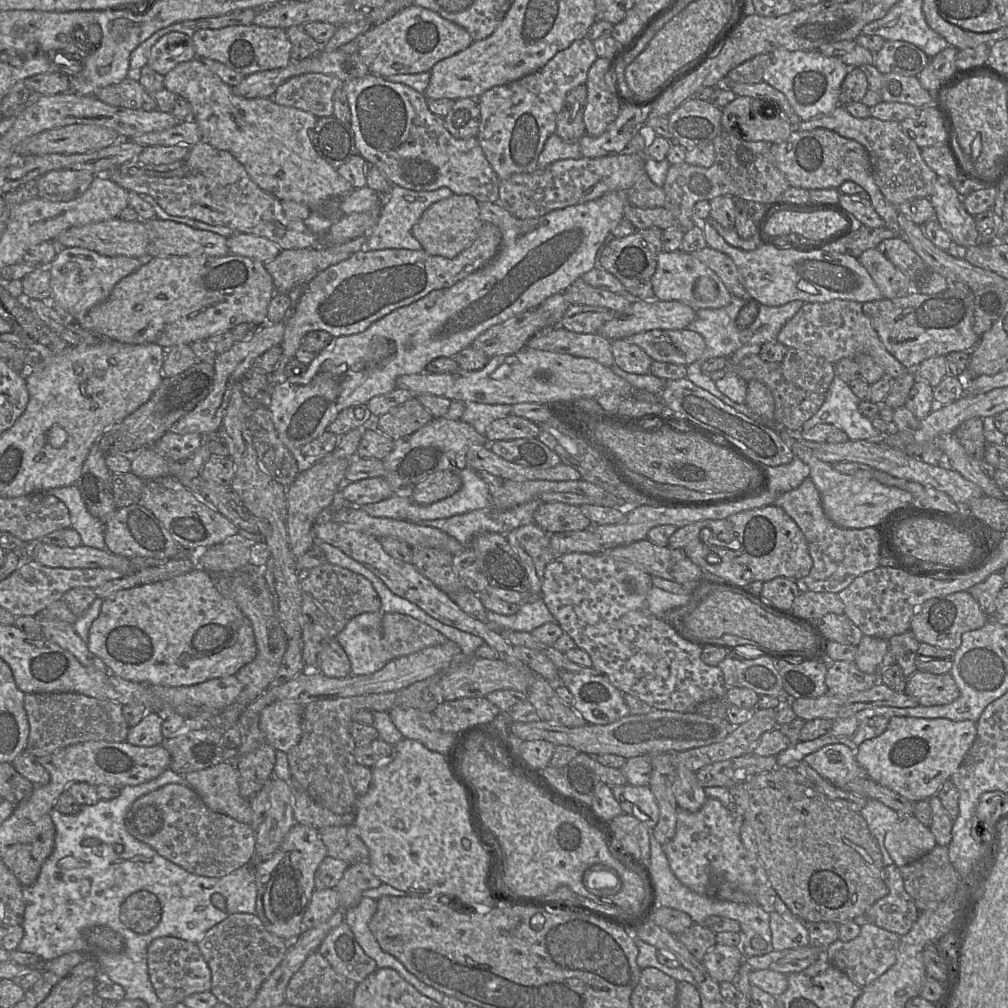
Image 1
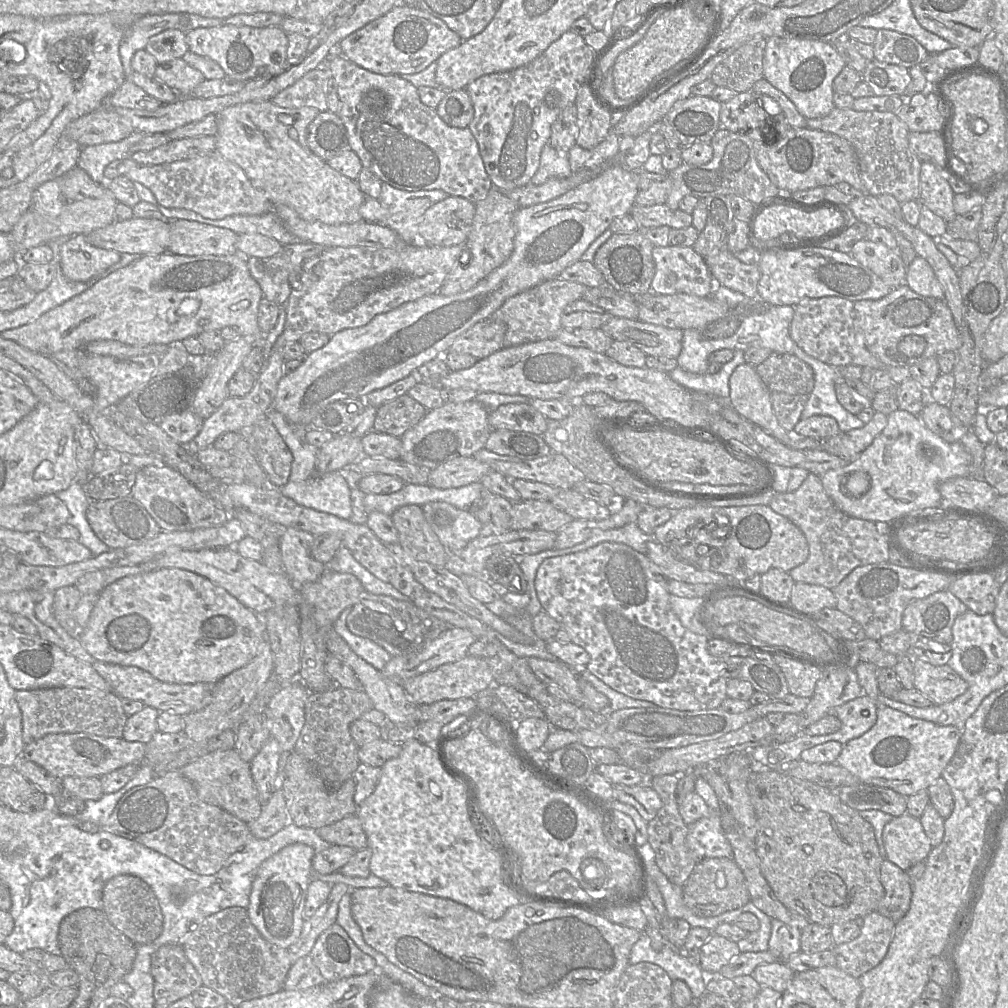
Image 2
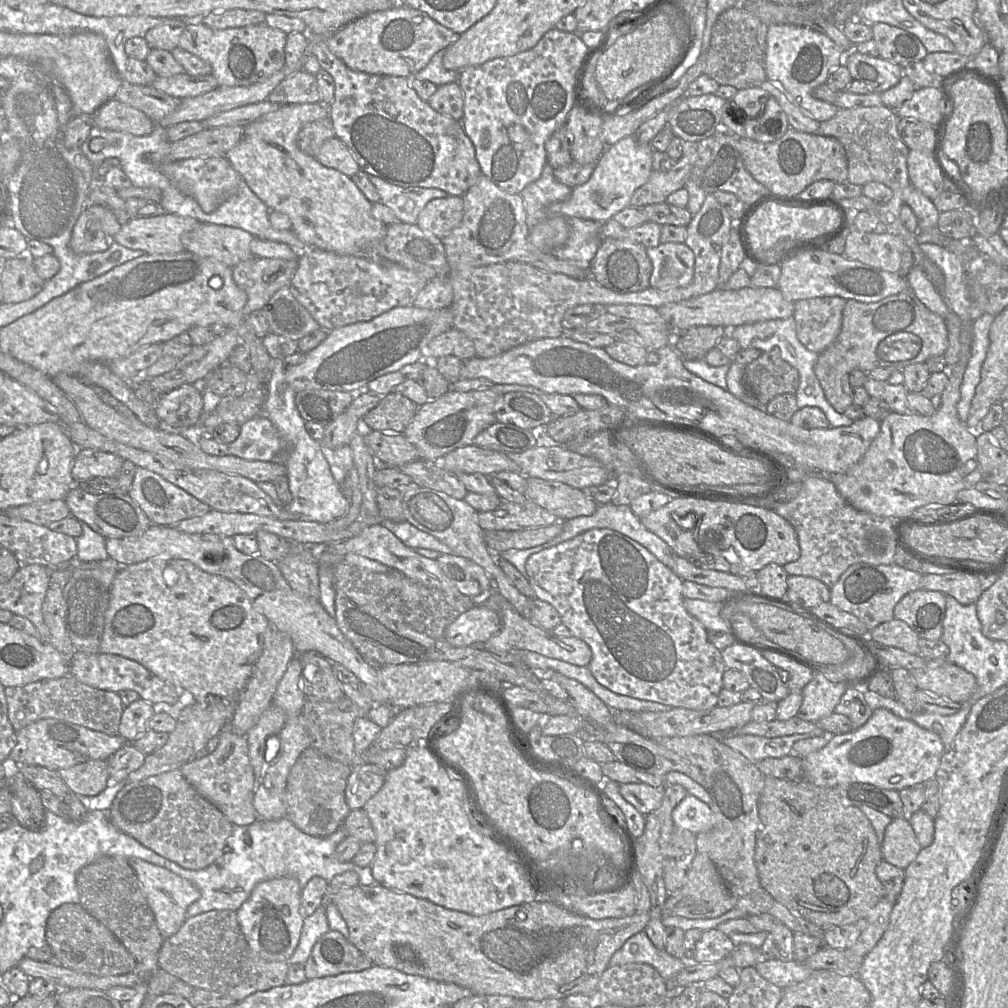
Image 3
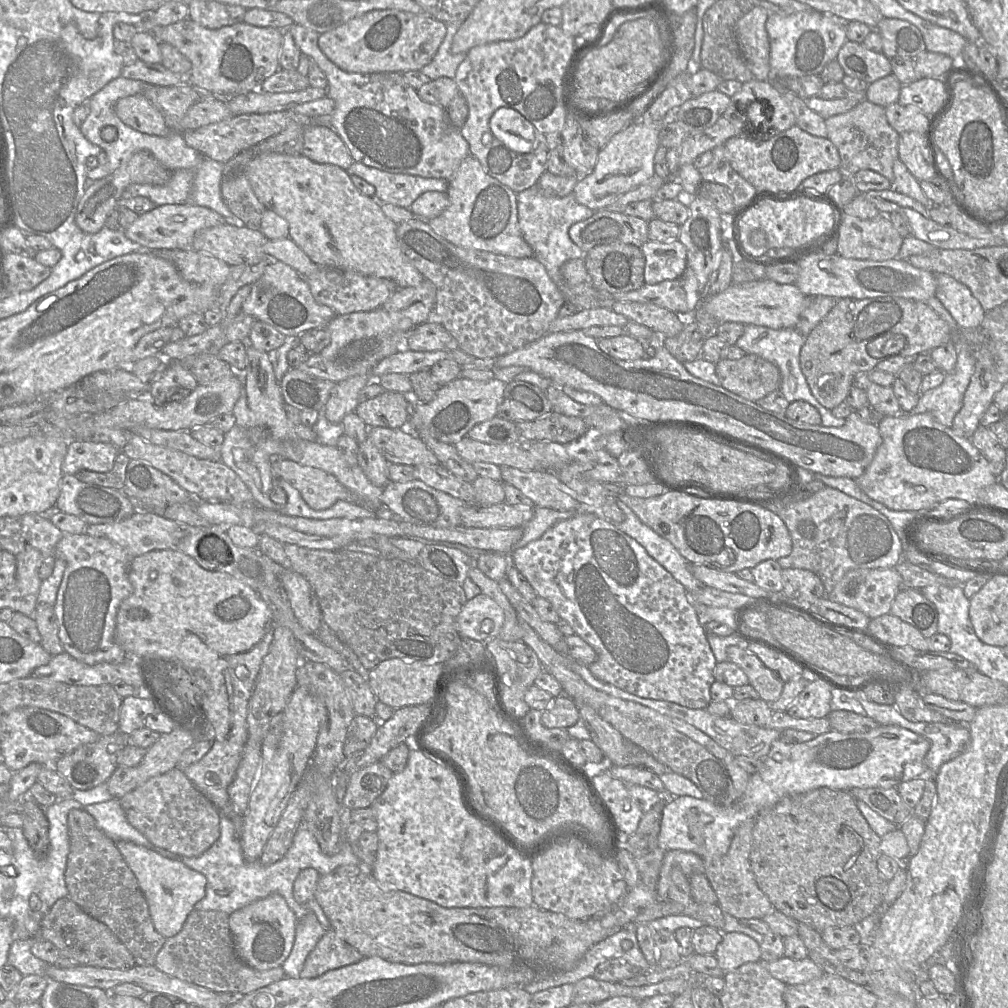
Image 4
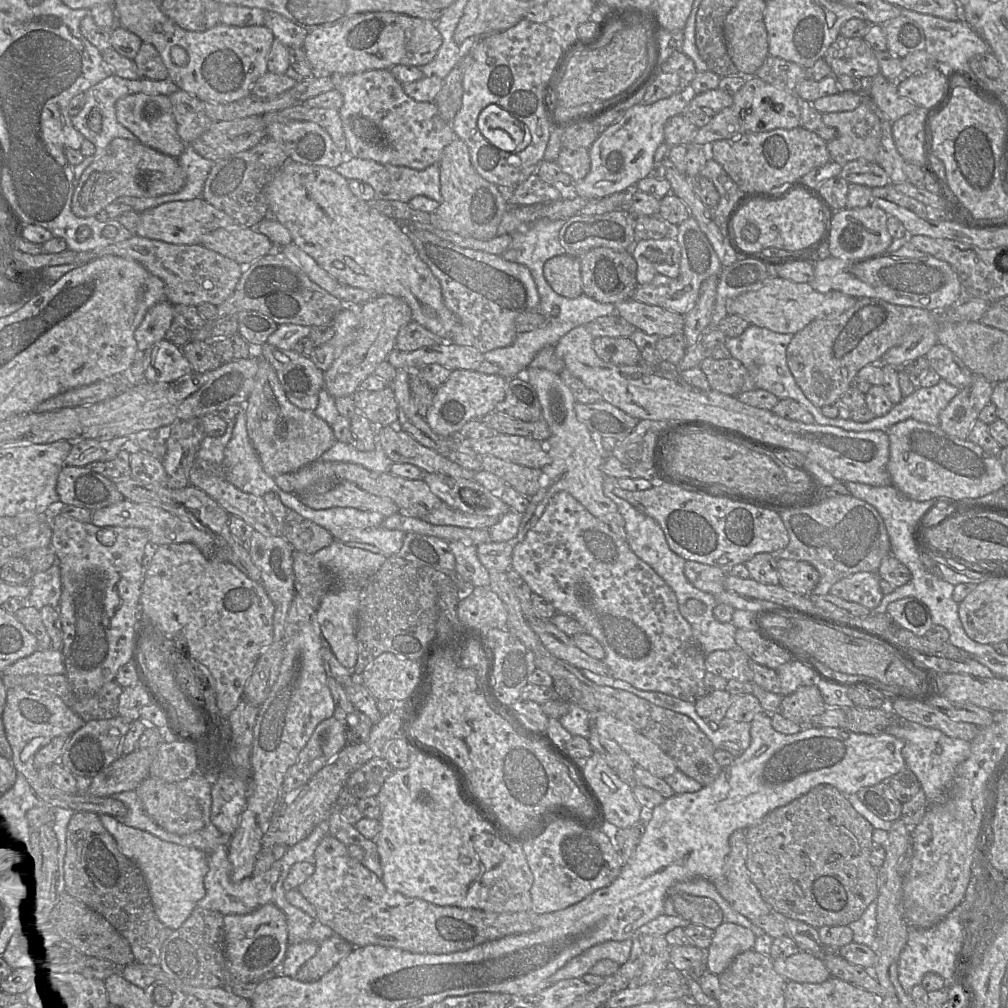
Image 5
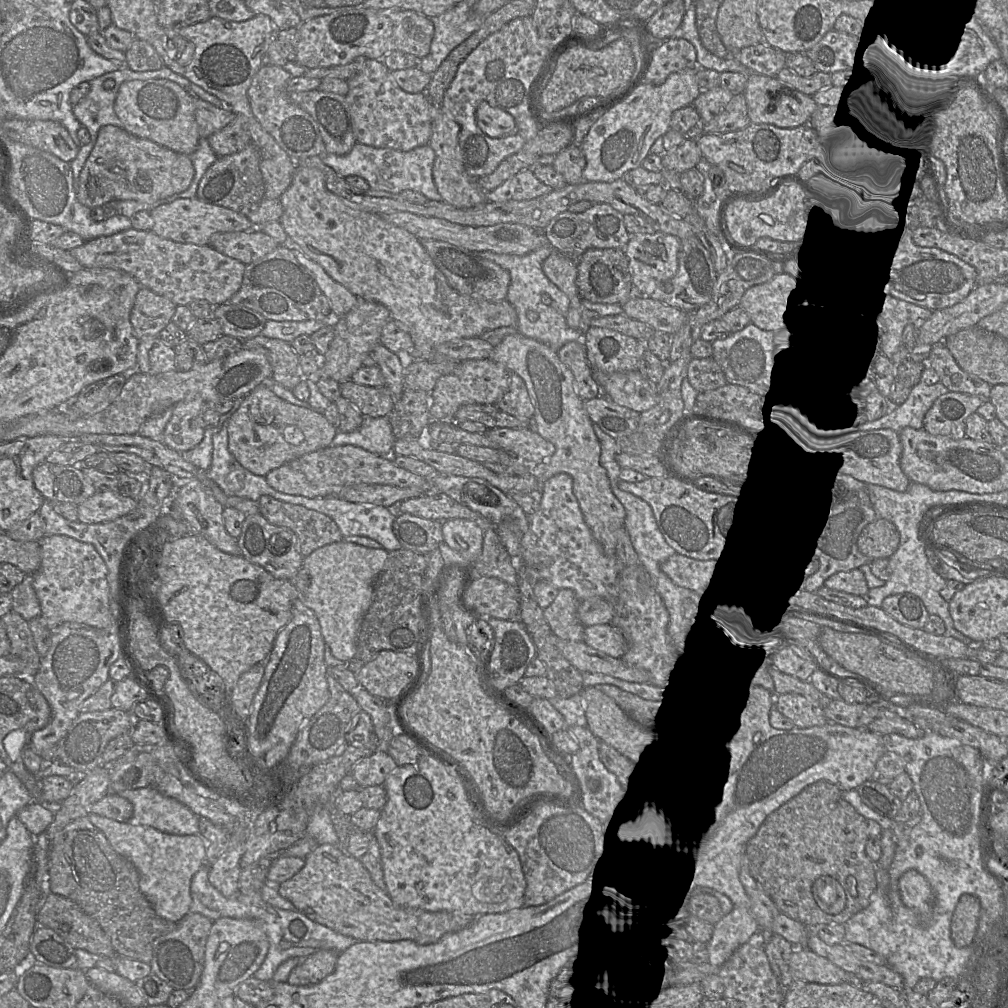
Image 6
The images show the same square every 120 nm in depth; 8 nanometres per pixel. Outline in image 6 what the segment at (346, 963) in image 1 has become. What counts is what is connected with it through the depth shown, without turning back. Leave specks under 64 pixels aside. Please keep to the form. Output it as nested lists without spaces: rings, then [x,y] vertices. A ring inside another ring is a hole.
[[[319,950],[309,955],[291,971],[287,982],[296,986],[319,983],[334,971],[338,954],[333,950]]]

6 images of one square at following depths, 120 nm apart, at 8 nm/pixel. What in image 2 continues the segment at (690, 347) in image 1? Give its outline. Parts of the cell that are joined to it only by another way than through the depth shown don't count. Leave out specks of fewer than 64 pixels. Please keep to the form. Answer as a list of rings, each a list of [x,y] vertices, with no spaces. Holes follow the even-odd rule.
[[[613,316],[601,330],[613,340],[636,346],[646,356],[677,359],[682,350],[683,330],[681,329]]]

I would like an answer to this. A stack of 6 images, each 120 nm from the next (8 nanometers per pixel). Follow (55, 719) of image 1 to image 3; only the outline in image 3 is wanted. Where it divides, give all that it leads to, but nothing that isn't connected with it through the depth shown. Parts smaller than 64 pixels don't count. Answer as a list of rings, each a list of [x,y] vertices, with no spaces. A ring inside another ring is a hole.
[[[68,675],[46,679],[23,686],[5,688],[8,719],[17,732],[23,727],[47,718],[77,724],[109,736],[119,734],[119,725],[124,706],[118,693],[93,688]]]

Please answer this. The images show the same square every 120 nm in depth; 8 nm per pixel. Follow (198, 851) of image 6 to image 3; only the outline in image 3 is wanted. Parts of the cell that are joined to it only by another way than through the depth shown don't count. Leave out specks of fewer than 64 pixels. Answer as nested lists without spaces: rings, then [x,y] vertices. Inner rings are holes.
[[[139,858],[128,860],[141,884],[142,891],[154,913],[157,926],[166,939],[178,932],[187,919],[187,908],[200,897],[199,889],[190,881],[170,870],[151,864]]]

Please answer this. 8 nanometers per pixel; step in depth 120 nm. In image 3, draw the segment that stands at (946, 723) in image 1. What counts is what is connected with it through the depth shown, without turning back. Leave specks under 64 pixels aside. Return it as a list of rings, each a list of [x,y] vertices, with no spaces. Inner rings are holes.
[[[879,708],[863,726],[848,733],[832,735],[822,749],[802,758],[802,780],[826,788],[859,782],[900,791],[935,778],[944,752],[945,747],[938,734]]]

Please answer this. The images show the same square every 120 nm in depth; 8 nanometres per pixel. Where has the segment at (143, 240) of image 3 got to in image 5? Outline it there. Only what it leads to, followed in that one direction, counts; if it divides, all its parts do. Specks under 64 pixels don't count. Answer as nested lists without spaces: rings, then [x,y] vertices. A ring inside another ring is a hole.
[[[203,198],[168,202],[141,213],[140,224],[135,232],[143,238],[176,245],[199,244],[202,236],[219,228],[242,227],[225,212],[216,209]]]

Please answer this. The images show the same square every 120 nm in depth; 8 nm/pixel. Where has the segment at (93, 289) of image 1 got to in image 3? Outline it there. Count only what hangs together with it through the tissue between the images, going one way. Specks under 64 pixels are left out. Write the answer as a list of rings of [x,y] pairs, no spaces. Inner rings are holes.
[[[88,205],[74,225],[69,247],[76,254],[92,254],[108,249],[107,235],[99,219],[89,211]]]

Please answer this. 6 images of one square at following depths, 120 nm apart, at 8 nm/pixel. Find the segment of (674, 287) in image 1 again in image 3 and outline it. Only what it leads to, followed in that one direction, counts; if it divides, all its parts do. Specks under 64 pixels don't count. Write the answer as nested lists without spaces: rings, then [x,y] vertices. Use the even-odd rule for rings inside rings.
[[[660,243],[656,247],[647,247],[646,253],[652,263],[650,287],[668,290],[674,287],[686,286],[694,276],[695,256],[685,243]]]

